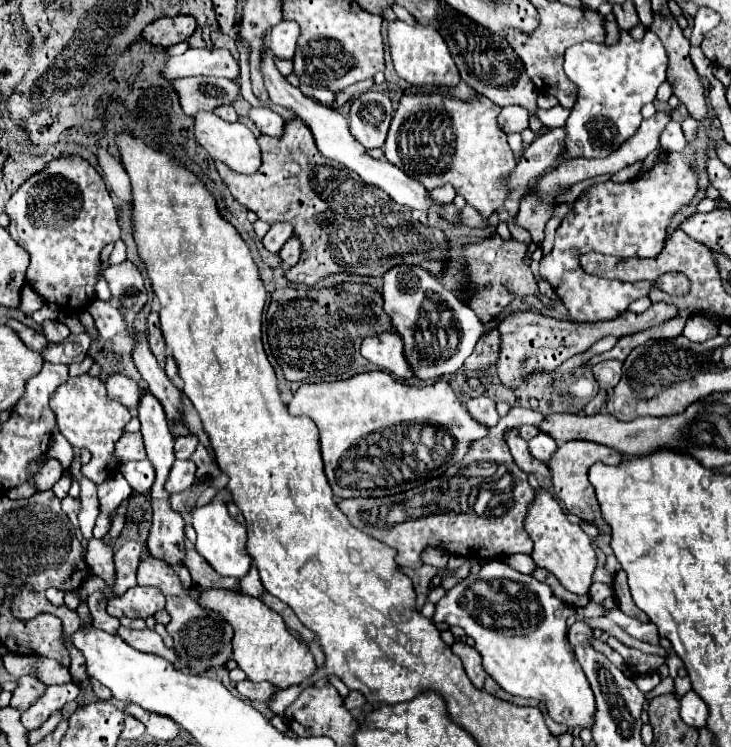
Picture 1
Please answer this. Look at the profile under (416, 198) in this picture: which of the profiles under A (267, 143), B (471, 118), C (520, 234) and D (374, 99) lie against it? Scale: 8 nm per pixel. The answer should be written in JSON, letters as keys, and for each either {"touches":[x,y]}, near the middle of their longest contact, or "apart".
{"A":{"touches":[379,187]},"B":{"touches":[407,174]},"C":"apart","D":{"touches":[354,137]}}

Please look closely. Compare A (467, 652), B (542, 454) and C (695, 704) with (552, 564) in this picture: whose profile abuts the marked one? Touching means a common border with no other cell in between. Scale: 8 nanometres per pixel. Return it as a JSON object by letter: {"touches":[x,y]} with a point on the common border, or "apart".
{"A":"apart","B":"apart","C":"apart"}

